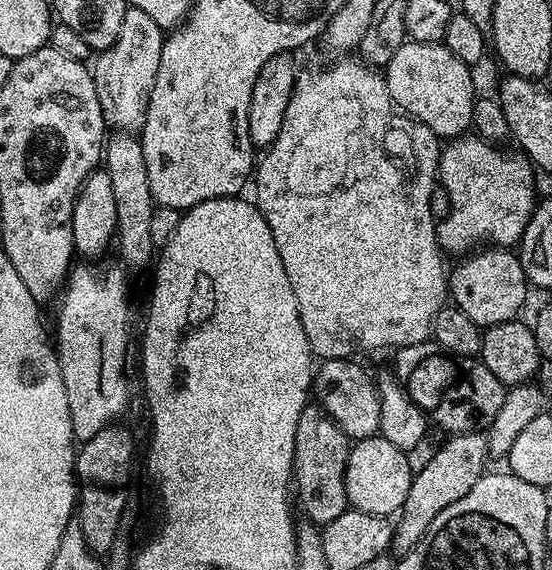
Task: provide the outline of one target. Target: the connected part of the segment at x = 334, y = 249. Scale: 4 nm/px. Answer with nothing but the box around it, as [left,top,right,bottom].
[252,59,448,361]

